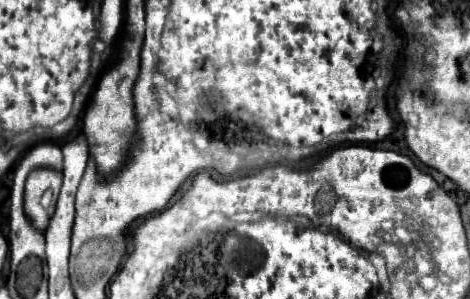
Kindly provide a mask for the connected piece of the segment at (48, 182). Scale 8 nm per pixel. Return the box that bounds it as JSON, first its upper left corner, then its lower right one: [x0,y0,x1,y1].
[24,170,62,232]

